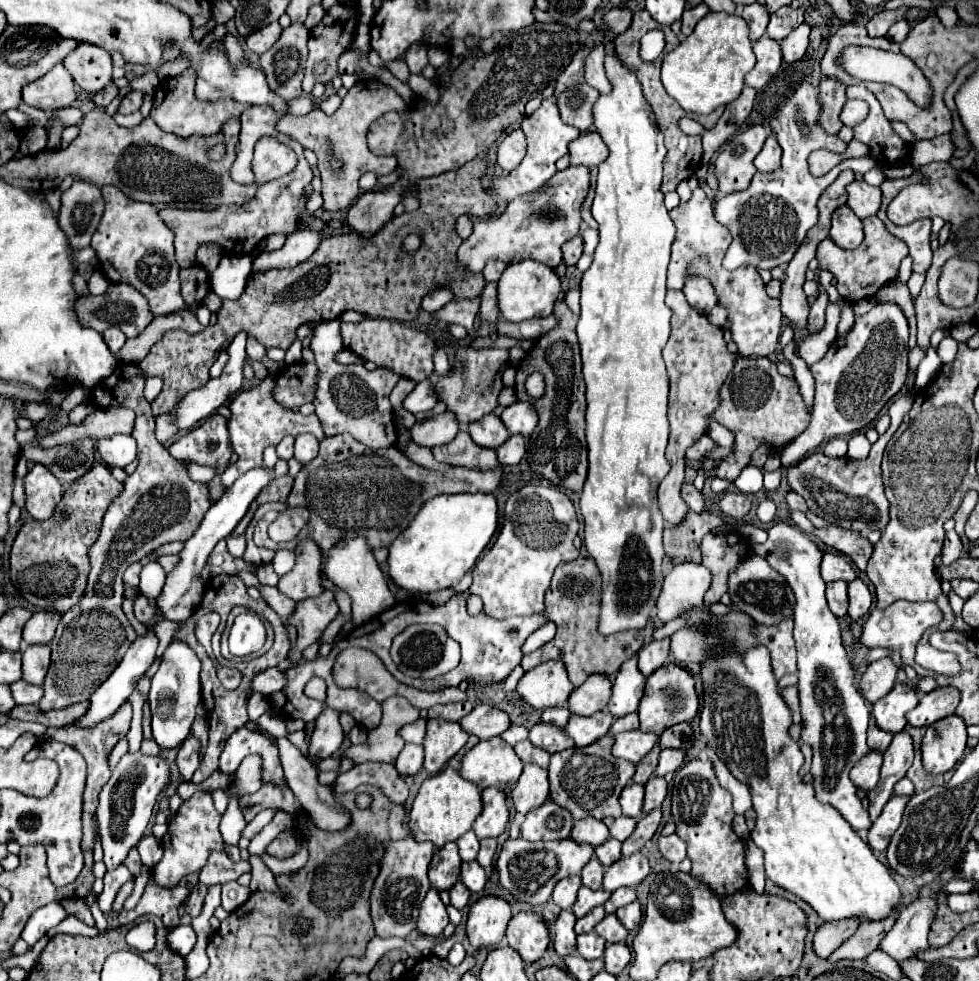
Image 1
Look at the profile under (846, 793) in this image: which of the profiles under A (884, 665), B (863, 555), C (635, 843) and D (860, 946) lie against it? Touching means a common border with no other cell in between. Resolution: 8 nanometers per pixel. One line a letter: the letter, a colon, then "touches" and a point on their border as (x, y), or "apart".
A: touches (864, 697)
B: touches (816, 539)
C: apart
D: apart

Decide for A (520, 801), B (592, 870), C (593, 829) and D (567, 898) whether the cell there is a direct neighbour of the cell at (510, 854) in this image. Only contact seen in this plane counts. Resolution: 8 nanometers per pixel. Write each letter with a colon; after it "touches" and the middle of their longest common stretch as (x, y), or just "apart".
A: apart
B: touches (586, 864)
C: touches (581, 842)
D: touches (560, 880)

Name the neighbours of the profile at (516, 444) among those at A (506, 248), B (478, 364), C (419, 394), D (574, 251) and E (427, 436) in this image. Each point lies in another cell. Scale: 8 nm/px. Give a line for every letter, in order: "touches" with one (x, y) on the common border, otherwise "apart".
A: apart
B: apart
C: apart
D: apart
E: apart

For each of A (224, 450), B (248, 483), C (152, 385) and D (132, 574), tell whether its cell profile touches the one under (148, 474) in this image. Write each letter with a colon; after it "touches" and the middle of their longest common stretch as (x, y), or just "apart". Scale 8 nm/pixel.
A: touches (174, 457)
B: touches (199, 523)
C: touches (143, 391)
D: touches (126, 569)

